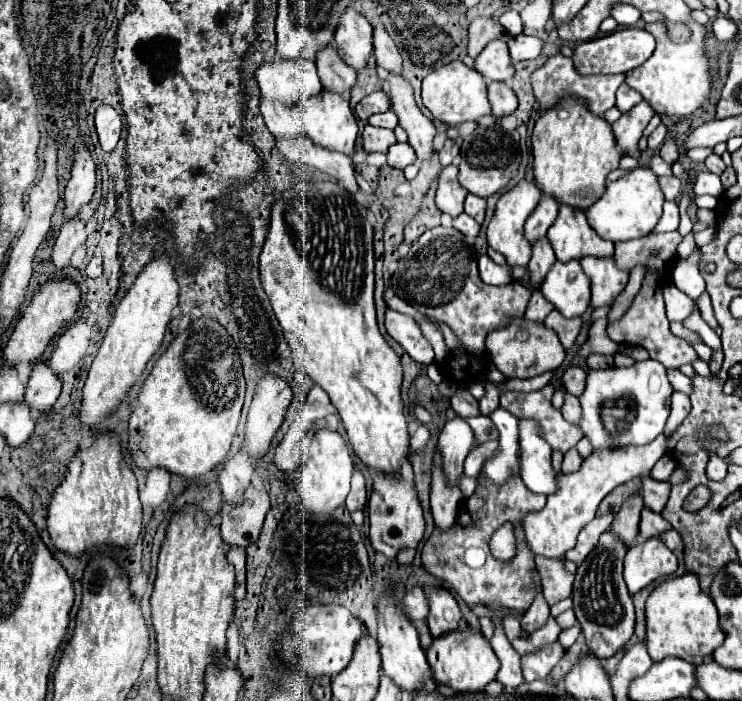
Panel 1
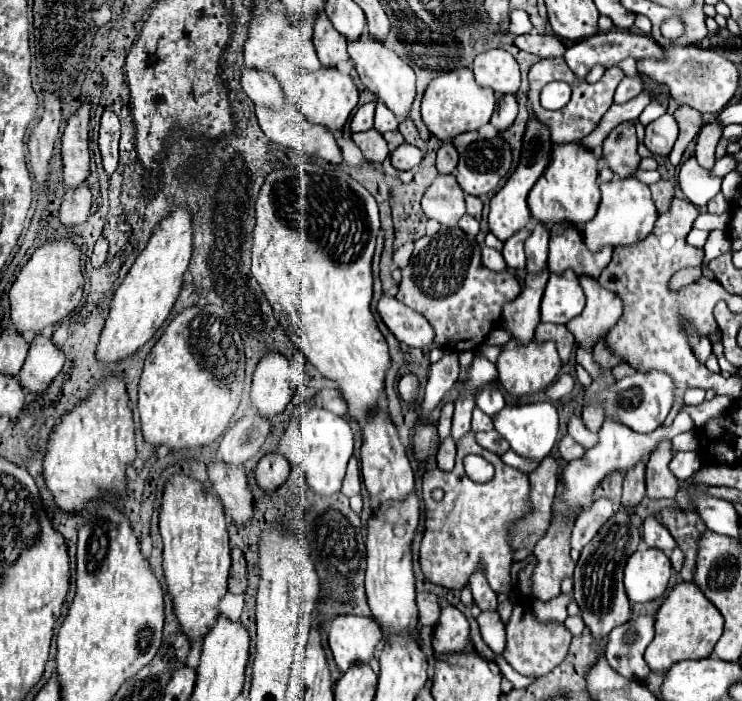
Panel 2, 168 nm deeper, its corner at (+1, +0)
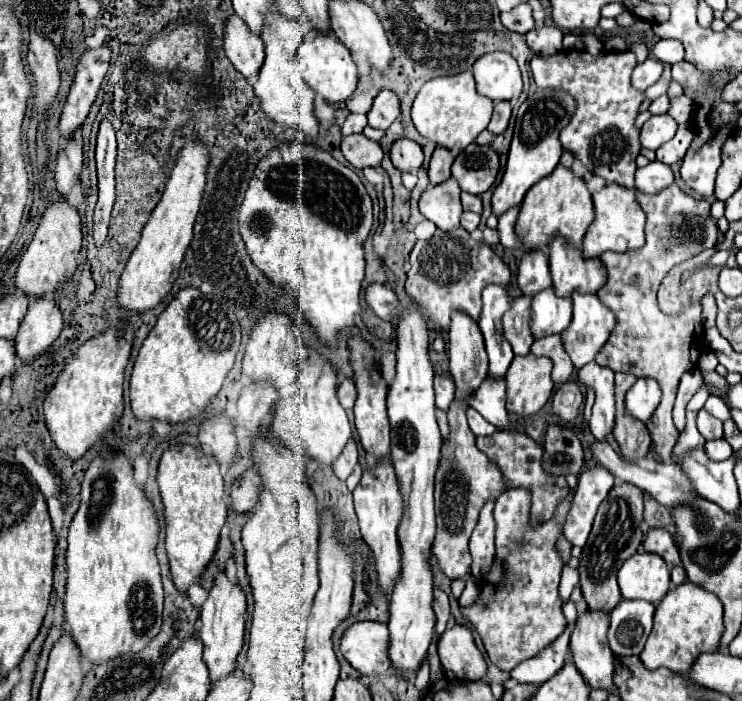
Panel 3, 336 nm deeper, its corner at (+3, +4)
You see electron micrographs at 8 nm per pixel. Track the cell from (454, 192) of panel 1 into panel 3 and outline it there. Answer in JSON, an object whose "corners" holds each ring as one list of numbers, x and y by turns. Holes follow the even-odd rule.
{"corners":[[454,177,442,181,440,185,430,185,418,201,420,213,426,219,430,219,438,229,450,231,460,223,460,215,462,215,460,193,462,191]]}

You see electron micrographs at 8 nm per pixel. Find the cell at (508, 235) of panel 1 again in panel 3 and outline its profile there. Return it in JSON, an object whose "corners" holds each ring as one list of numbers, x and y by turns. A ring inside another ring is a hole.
{"corners":[[538,89,534,91,518,109,516,115,516,127,514,127,514,139,508,153,506,171,502,175,502,181,492,193,492,213,500,217,510,207,518,207,526,195,526,191,538,183,542,177,550,175,554,167,560,161,562,145,558,141,558,133,562,127,568,125,572,113,574,113,574,99,566,91,558,89]]}

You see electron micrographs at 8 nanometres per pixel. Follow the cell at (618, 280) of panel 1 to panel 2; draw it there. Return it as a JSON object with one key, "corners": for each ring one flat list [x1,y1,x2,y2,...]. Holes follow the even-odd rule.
{"corners":[[580,277,580,285,586,295,586,307,566,327,574,335,576,345,590,349,618,323,622,301,618,301,616,293,602,289,596,279,590,281,590,277]]}

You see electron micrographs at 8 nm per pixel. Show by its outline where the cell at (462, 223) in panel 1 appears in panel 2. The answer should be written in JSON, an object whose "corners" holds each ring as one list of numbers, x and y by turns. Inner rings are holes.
{"corners":[[464,215,462,219,460,219,460,229,462,231,466,231,468,235,478,235,478,229,480,229,480,223,474,219,474,217,470,217,470,215]]}

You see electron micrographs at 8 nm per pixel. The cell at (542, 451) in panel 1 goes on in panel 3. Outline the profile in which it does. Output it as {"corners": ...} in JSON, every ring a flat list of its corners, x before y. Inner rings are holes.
{"corners":[[486,379,478,391,472,395,470,405,496,429,510,431,514,427,514,421,510,413,506,411,506,395,504,395,504,379,502,381,490,381]]}

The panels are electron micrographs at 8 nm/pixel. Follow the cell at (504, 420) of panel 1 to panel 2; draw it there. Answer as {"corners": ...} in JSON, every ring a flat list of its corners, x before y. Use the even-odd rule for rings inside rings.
{"corners":[[498,379,492,381,488,387,484,387,484,389,478,393,476,405,478,405,486,415,490,415,490,417,492,417,494,413,498,413,498,411,506,405,506,399,504,399,504,393,502,393,502,389,500,389]]}

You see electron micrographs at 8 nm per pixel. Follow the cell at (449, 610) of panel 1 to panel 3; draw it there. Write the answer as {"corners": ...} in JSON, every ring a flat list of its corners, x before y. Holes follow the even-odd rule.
{"corners":[[452,625,440,635,438,655,444,669,452,671,456,679,474,681,486,673,486,661,474,645,472,631,464,625]]}

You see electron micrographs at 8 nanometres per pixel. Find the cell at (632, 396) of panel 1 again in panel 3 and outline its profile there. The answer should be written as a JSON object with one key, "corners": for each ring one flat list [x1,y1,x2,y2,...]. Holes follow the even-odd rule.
{"corners":[[638,379,626,393,626,413,642,423,648,423,652,411,658,409,662,399,662,389,656,379]]}

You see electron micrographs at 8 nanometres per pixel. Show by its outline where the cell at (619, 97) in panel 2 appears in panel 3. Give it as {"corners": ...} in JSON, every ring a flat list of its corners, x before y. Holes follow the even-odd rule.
{"corners":[[648,57,644,63,638,63,632,73,632,87,646,91,650,85,654,85,662,75,662,63,654,57]]}

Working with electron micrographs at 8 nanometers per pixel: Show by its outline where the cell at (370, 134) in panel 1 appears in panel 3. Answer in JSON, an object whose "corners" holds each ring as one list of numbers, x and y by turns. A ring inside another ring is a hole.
{"corners":[[364,133,348,135,342,139,342,153,346,161,352,163,356,169,364,167,378,167,382,161,382,147,378,141,368,139]]}

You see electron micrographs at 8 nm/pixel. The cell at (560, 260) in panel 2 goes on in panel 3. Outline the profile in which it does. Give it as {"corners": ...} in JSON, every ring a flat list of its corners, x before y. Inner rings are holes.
{"corners":[[560,235,548,243,548,259,554,291,560,297,570,297,572,291,596,293,606,283,602,261,598,257,584,259,582,251]]}

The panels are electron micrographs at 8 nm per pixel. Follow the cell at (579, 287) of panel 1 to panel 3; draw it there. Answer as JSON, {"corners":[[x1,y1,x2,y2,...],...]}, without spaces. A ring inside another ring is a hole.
{"corners":[[548,287,532,299,532,333,544,337,550,333,562,333,572,321,572,299,556,297,554,289]]}

